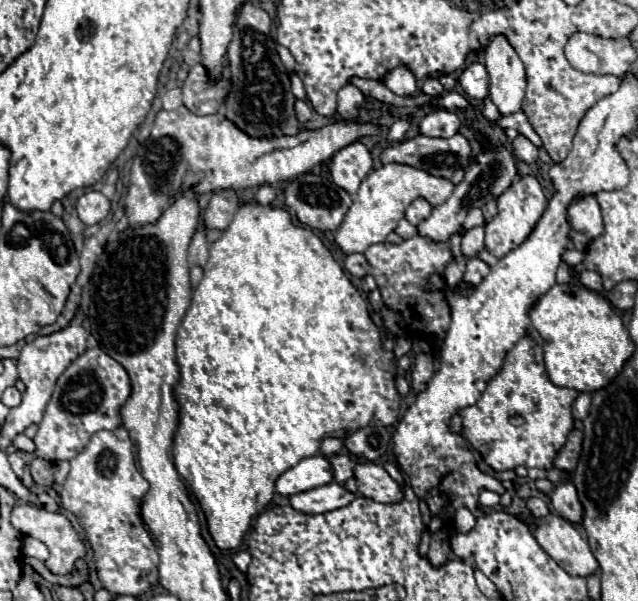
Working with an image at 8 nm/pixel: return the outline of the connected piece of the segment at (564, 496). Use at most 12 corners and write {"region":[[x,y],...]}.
{"region":[[570,480],[554,486],[550,502],[568,522],[582,520],[582,506]]}

